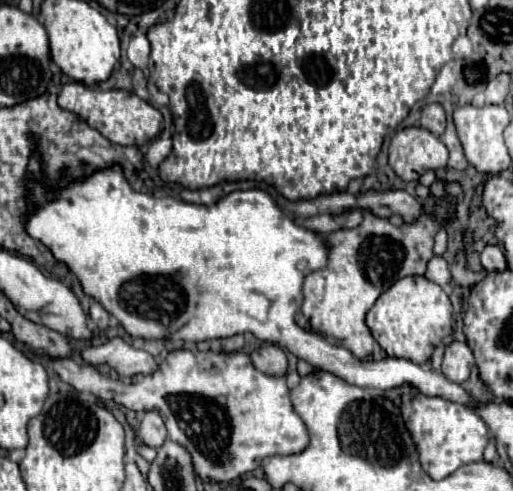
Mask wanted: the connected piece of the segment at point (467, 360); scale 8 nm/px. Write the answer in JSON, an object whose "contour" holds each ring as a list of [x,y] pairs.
{"contour":[[[453,341],[451,345],[445,347],[441,369],[449,381],[453,381],[453,383],[467,381],[473,365],[475,365],[475,357],[473,357],[473,351],[469,349],[467,343]]]}

